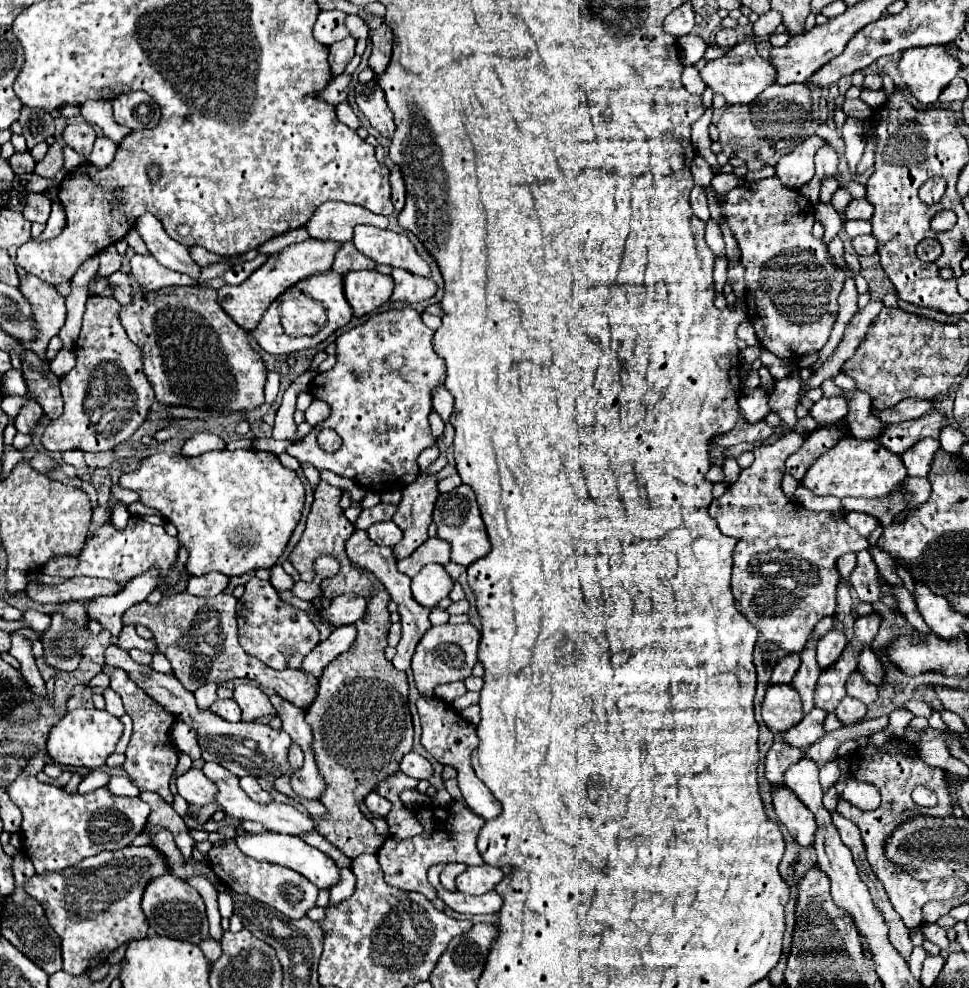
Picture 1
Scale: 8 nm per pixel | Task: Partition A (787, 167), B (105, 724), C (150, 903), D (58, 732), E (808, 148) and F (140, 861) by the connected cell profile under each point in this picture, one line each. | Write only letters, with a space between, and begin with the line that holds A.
A E
B D
C
F

